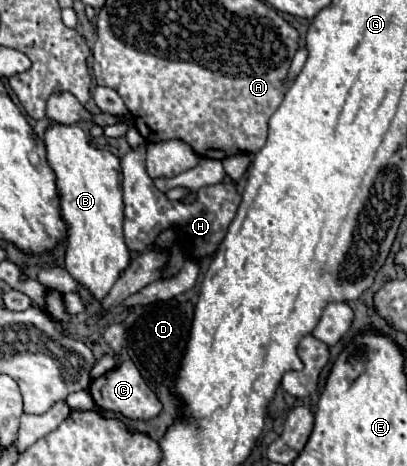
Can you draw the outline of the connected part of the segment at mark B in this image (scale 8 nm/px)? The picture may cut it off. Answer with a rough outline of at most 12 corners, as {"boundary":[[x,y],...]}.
{"boundary":[[45,132],[65,268],[103,300],[129,266],[121,160]]}

